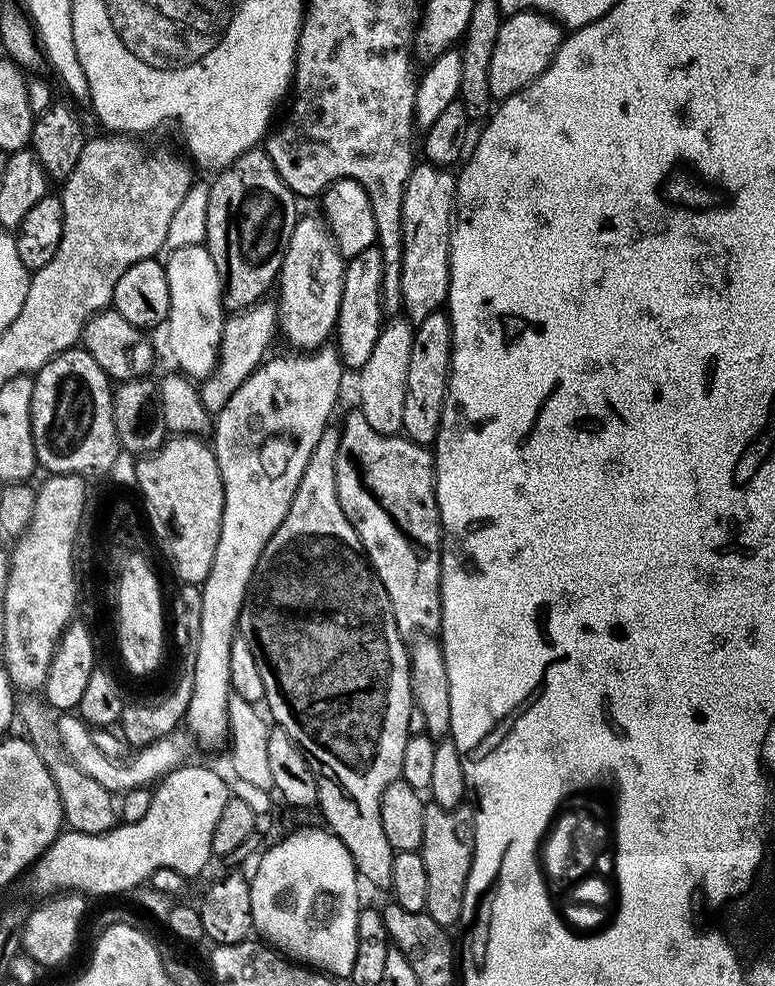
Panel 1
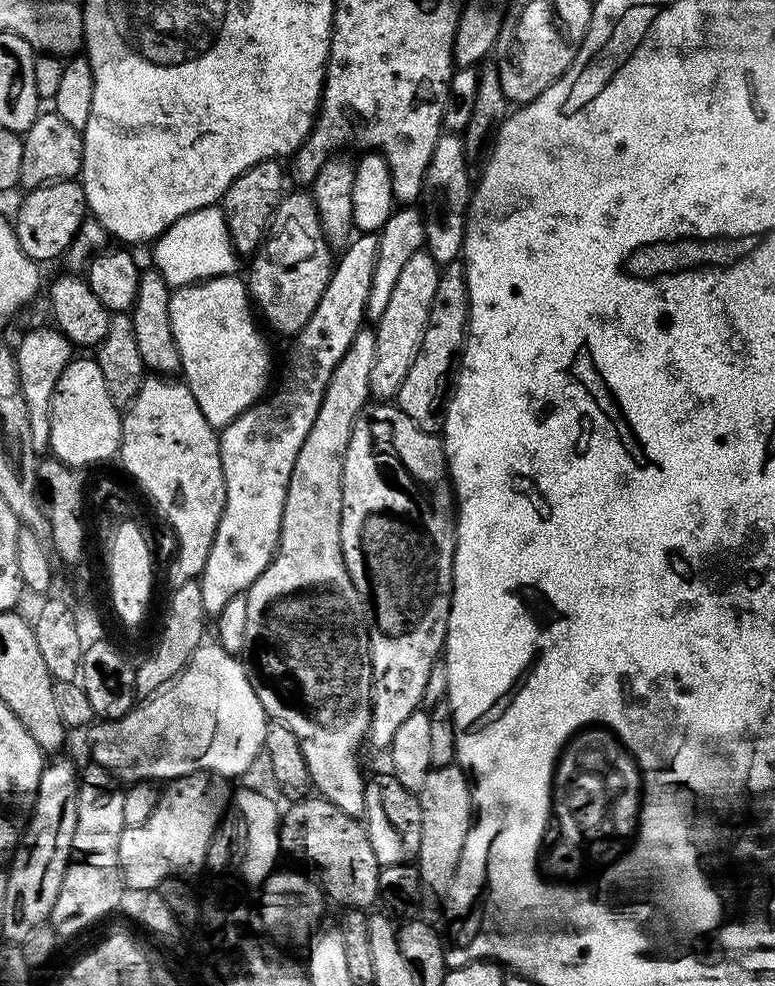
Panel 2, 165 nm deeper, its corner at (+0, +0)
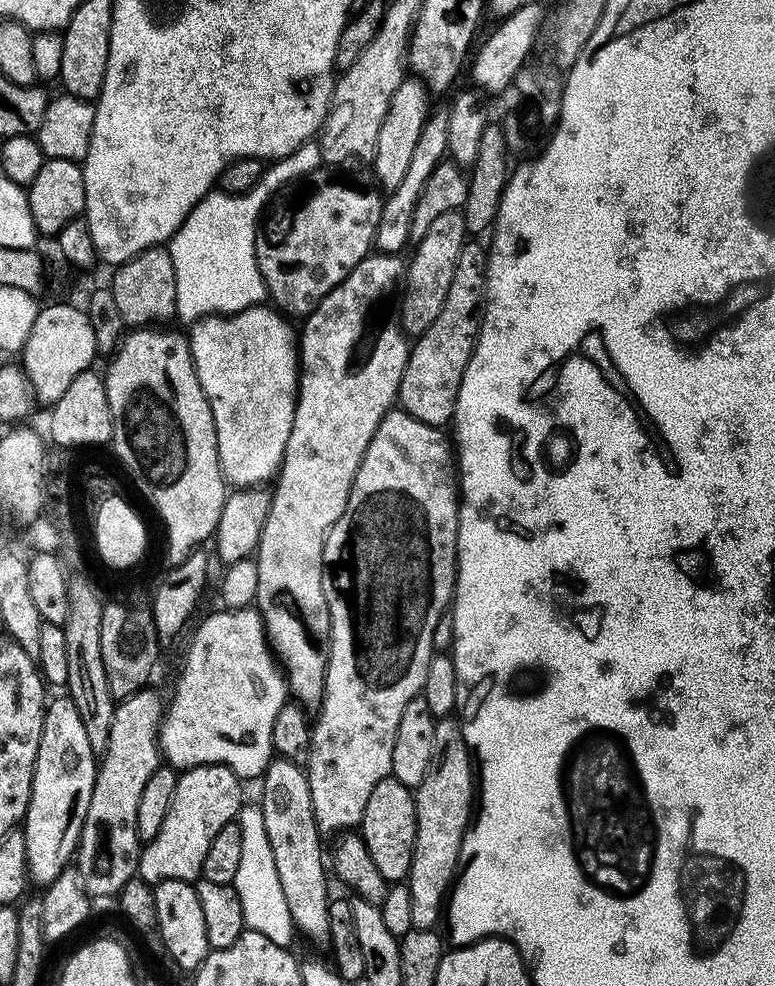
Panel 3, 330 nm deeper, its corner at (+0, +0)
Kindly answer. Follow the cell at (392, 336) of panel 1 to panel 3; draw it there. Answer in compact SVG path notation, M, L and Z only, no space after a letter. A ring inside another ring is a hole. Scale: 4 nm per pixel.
M453 210L439 216L430 230L415 241L416 253L406 264L404 301L400 303L400 326L409 337L420 336L434 323L434 318L438 318L438 310L442 310L442 302L446 302L446 290L450 290L450 281L454 279L458 254L462 254L468 235L463 211Z

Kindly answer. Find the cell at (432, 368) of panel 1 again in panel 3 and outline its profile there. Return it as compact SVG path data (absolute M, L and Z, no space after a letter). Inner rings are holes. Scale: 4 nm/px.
M469 239L462 246L462 254L458 254L458 262L454 270L454 279L450 281L450 290L446 290L446 302L442 302L442 310L438 310L438 318L423 334L415 337L411 345L406 370L402 374L398 404L418 422L426 422L432 428L443 429L444 424L451 425L456 415L456 399L462 386L462 374L466 374L466 366L470 362L472 352L476 349L476 339L480 333L480 321L484 318L484 301L488 294L488 253L489 249L479 244L479 239Z

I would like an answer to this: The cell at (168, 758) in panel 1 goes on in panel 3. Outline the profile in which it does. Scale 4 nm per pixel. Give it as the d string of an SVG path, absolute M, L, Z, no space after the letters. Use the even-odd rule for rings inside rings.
M254 608L219 611L208 615L192 636L184 668L163 713L160 726L161 755L177 770L225 764L241 780L259 779L274 756L274 720L288 702L287 681L271 652L259 611Z

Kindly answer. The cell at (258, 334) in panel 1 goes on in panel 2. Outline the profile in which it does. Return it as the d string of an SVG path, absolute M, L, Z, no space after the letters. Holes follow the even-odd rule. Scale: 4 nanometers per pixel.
M292 191L280 197L270 231L251 257L252 269L246 275L249 297L262 320L264 315L263 323L285 338L295 336L310 322L334 267L334 252L324 237L316 201L307 191Z

